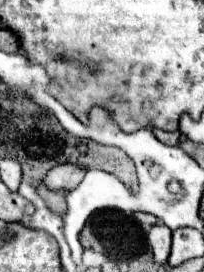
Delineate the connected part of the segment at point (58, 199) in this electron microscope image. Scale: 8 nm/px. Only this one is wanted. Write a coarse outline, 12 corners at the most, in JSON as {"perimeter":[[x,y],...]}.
{"perimeter":[[39,184],[41,198],[53,212],[65,212],[65,192],[51,192]]}

